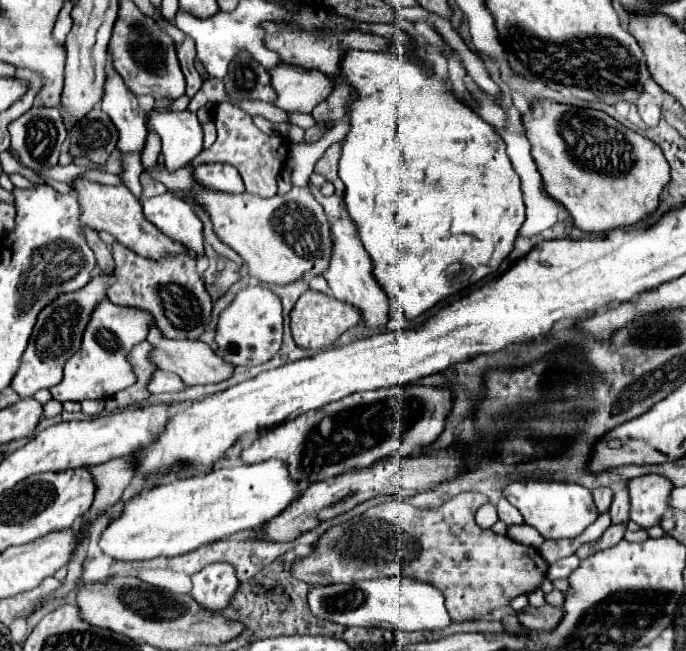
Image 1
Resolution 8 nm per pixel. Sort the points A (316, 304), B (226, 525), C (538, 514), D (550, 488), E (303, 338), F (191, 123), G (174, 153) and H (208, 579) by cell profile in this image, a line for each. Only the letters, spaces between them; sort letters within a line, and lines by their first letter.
A E
B
C D
F G
H

